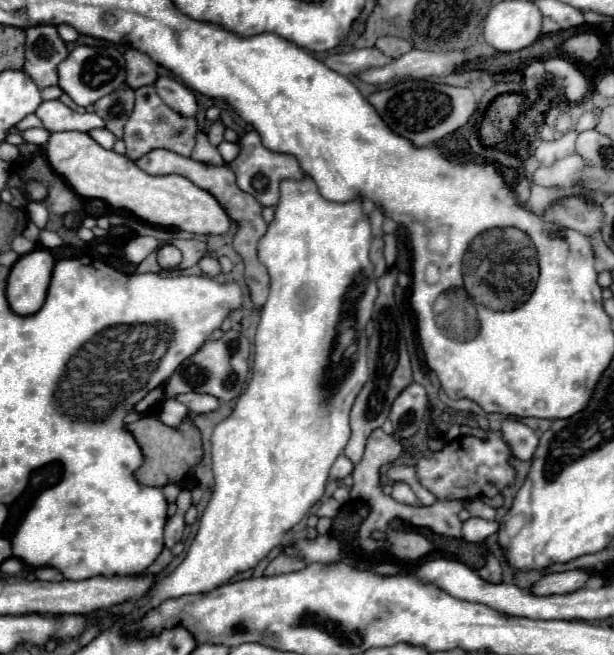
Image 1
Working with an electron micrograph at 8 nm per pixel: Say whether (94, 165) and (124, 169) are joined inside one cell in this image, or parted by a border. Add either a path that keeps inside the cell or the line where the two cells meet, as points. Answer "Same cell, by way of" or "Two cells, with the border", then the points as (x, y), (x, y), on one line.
Same cell, by way of (109, 163)

